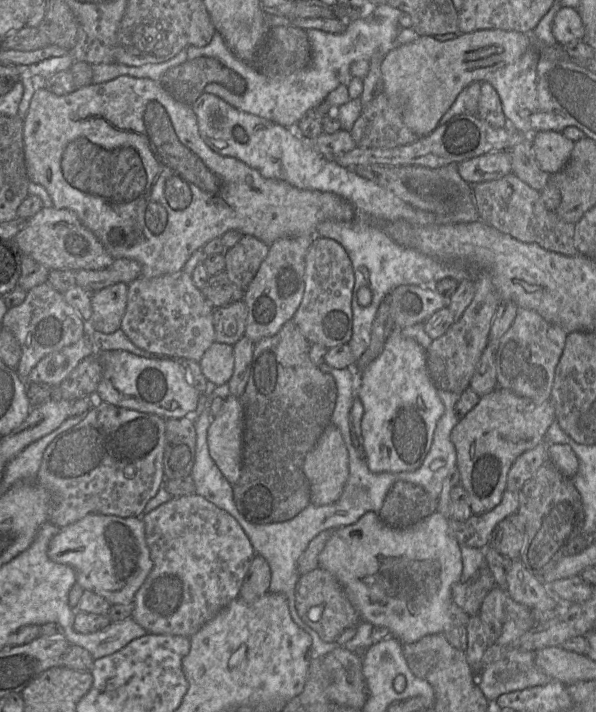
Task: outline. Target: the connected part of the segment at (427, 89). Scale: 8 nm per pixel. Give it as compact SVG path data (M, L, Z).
M485 29L457 34L448 41L419 36L411 43L393 48L384 57L381 66L383 92L398 108L404 123L420 138L424 137L437 128L461 90L473 82L483 82L489 74L516 62L532 43L549 60L571 59L561 46L548 46L531 34Z

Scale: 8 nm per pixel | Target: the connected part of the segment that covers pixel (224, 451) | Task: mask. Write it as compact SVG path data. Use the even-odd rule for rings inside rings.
M238 397L224 399L221 411L208 429L209 454L223 476L235 484L242 468L243 408Z

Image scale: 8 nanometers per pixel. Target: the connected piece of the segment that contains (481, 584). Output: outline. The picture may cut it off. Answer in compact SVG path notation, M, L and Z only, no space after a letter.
M483 565L470 579L452 586L452 599L469 616L479 615L484 598L495 586L488 565Z

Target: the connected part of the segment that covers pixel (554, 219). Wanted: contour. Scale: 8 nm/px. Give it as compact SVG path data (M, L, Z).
M513 173L488 182L472 186L473 199L481 221L524 243L535 243L542 248L575 256L578 254L574 244L575 224L558 217L555 211L548 210L540 192L531 188Z

